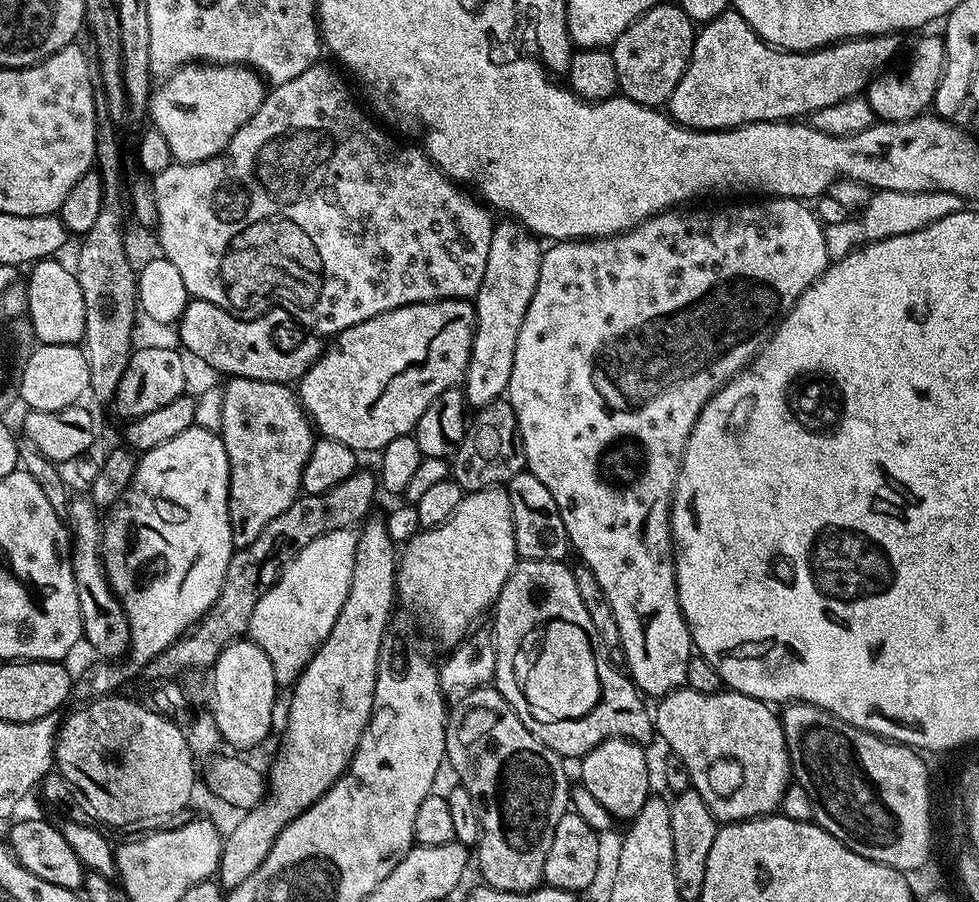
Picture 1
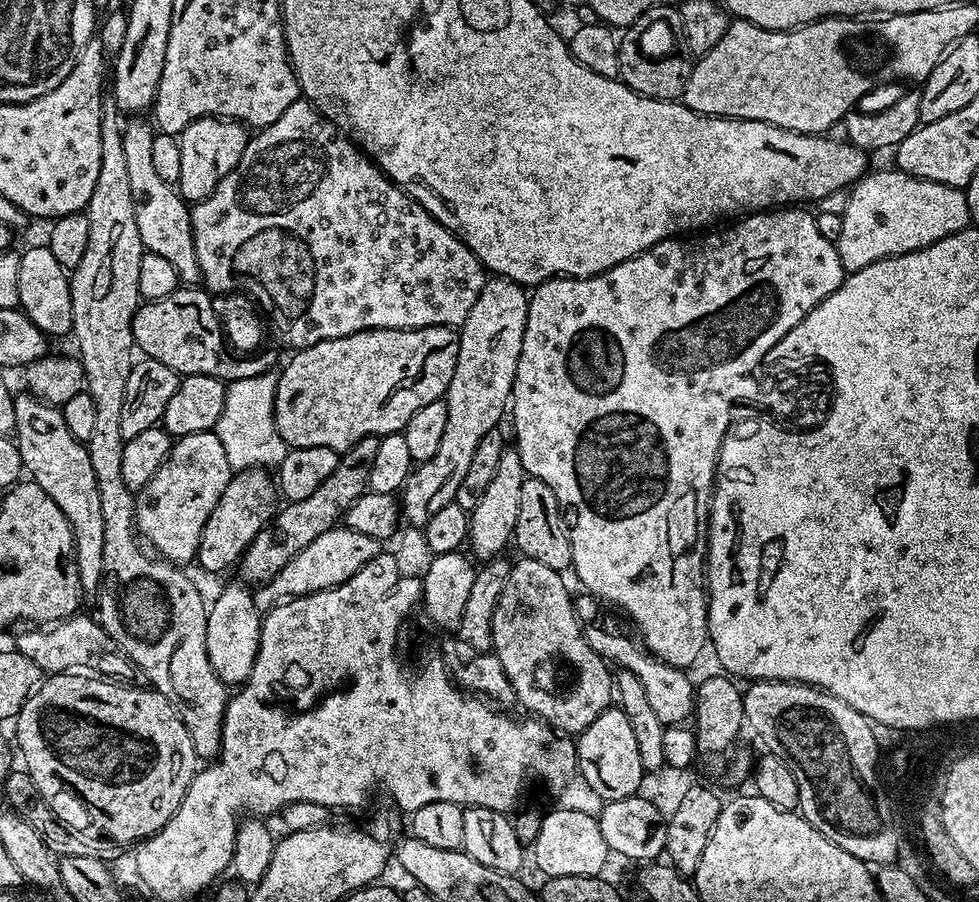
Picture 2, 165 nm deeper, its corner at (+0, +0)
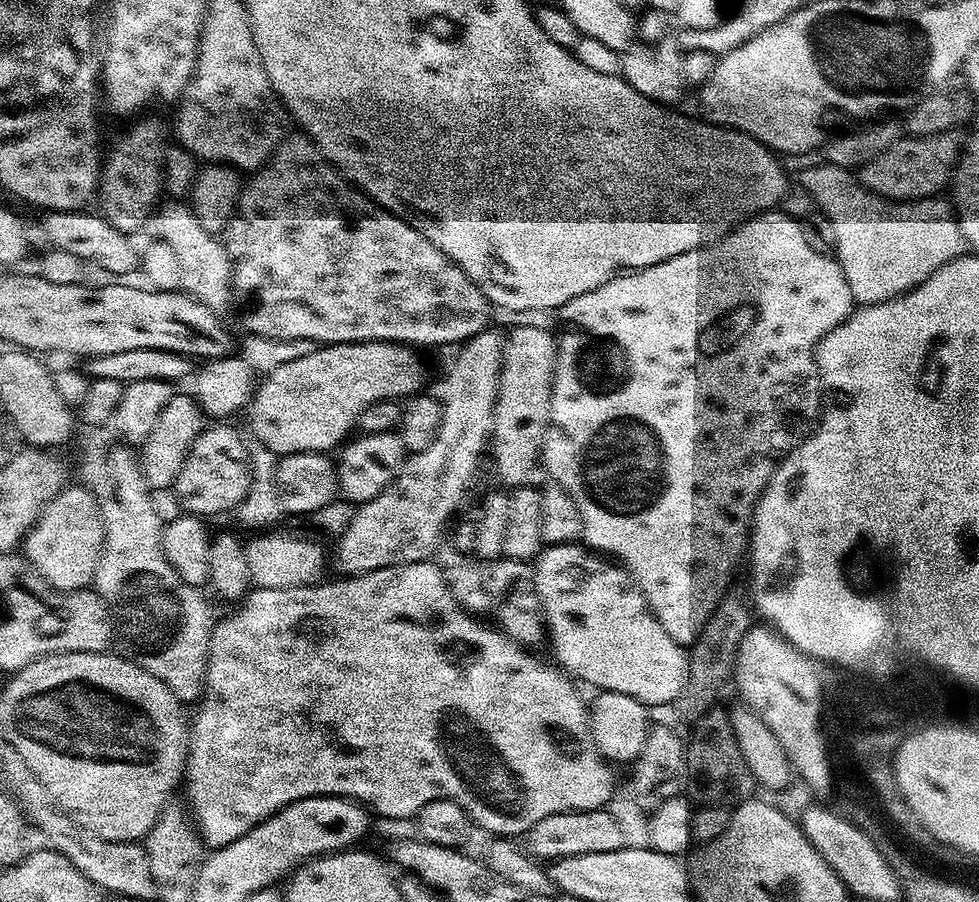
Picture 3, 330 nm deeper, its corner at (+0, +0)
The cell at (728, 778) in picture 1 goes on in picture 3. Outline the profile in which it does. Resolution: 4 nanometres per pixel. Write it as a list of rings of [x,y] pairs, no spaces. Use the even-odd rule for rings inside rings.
[[[557,544],[554,550],[541,551],[534,561],[536,593],[544,612],[547,643],[556,647],[555,663],[577,681],[593,684],[593,689],[630,694],[630,698],[642,702],[649,709],[655,710],[659,704],[675,705],[686,682],[687,651],[674,642],[674,638],[670,638],[670,634],[666,634],[666,630],[662,630],[660,623],[652,617],[646,598],[627,570],[593,554],[587,547],[576,547]]]

